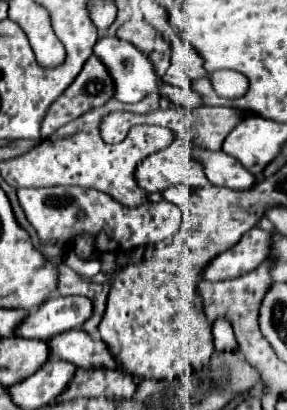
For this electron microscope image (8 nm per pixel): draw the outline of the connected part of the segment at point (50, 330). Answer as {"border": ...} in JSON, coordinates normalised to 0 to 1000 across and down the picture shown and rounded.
{"border":[[[181,722],[132,756],[105,761],[98,776],[84,776],[84,785],[70,785],[70,795],[56,800],[56,820],[111,829],[167,829],[223,805],[279,800],[314,776],[314,766],[321,766],[321,737],[293,722]]]}

